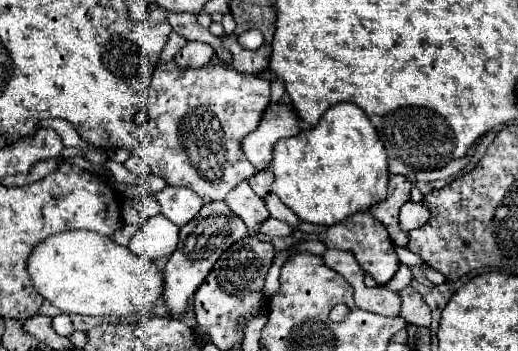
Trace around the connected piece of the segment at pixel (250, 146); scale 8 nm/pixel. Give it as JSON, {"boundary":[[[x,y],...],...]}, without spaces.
{"boundary":[[[281,102],[275,106],[269,104],[257,130],[243,138],[243,152],[257,172],[267,170],[271,166],[275,142],[281,138],[295,136],[297,132],[299,132],[297,114],[291,108],[283,106]]]}

